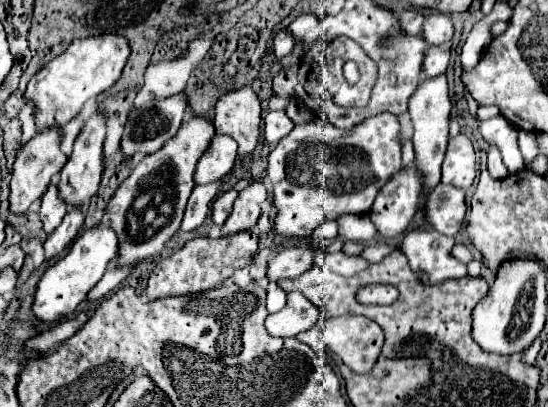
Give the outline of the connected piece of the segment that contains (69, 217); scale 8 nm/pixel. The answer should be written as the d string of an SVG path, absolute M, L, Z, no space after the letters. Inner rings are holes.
M68 210L68 214L64 216L64 222L44 242L46 260L52 260L52 258L60 256L68 248L68 244L78 236L78 232L84 224L84 216L86 214L82 214L82 210Z

